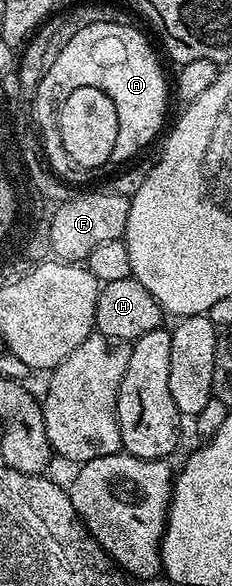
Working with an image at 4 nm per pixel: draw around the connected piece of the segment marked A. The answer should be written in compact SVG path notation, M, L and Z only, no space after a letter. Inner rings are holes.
M88 23L85 27L84 24L77 26L70 41L66 41L62 53L58 53L54 65L50 65L46 81L41 81L37 89L40 97L34 97L33 101L38 101L38 105L42 101L42 109L50 111L48 101L52 97L48 95L52 91L48 85L52 83L54 101L71 95L74 89L102 89L102 93L114 101L116 111L136 111L136 143L147 148L151 139L161 134L160 126L168 111L168 95L170 99L170 83L164 80L164 71L160 68L161 56L157 48L153 47L138 28L127 27L124 23Z

